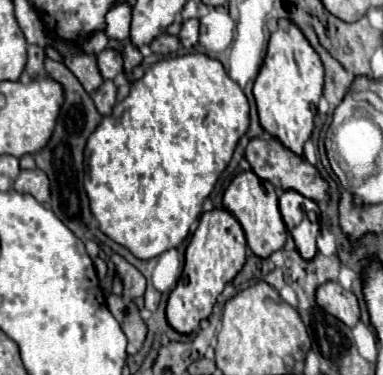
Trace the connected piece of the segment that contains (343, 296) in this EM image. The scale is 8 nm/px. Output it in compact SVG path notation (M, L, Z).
M326 282L316 290L316 302L332 316L342 320L346 326L354 328L360 320L358 300L350 290L344 290L336 282Z

